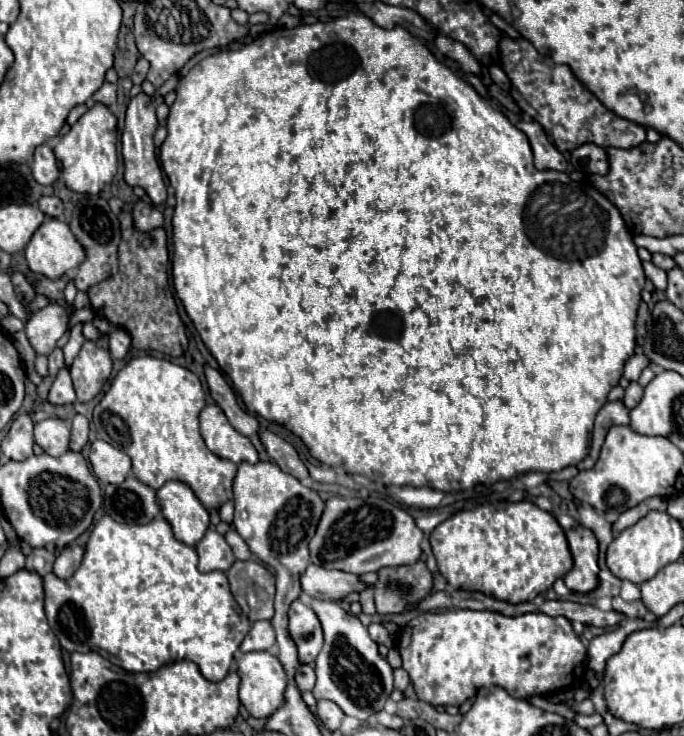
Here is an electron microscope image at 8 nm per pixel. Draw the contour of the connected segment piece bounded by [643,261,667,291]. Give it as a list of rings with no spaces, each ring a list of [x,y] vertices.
[[[645,261],[645,263],[643,263],[643,269],[645,269],[645,275],[653,281],[653,285],[655,285],[657,289],[665,291],[665,287],[667,287],[667,273],[661,271],[659,267],[655,267],[651,261]]]

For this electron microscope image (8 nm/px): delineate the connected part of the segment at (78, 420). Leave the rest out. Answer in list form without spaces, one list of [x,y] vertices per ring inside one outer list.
[[[75,415],[73,429],[71,429],[71,445],[69,449],[79,453],[89,441],[89,421],[83,415]]]

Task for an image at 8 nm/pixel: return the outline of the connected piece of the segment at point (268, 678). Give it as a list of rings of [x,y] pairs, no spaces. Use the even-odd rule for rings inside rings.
[[[269,651],[243,653],[237,659],[237,675],[241,677],[239,699],[253,717],[269,717],[281,707],[283,691],[287,687],[287,675],[285,675],[285,669],[275,655],[271,655]]]

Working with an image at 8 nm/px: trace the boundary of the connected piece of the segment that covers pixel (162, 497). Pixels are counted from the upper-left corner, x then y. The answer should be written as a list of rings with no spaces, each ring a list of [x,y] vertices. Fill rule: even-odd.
[[[169,481],[157,491],[161,513],[171,523],[179,541],[195,547],[209,529],[209,513],[181,481]]]

